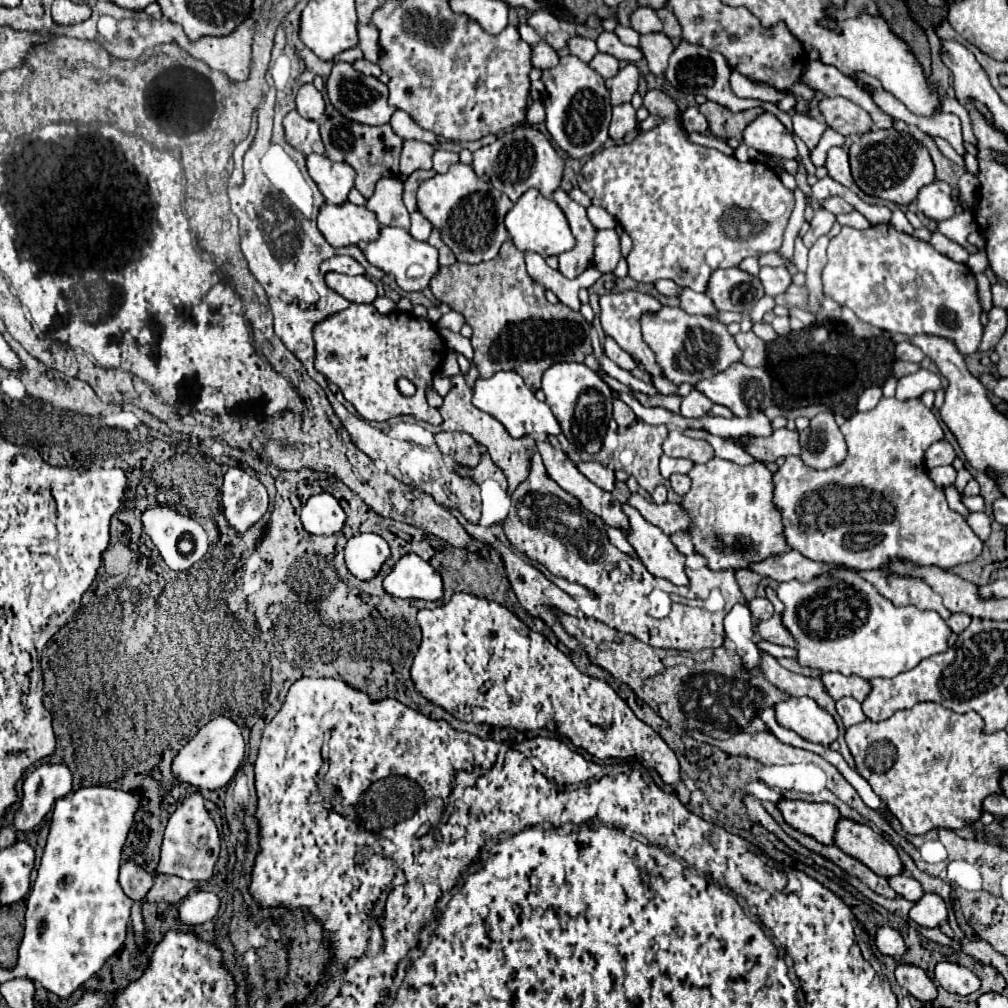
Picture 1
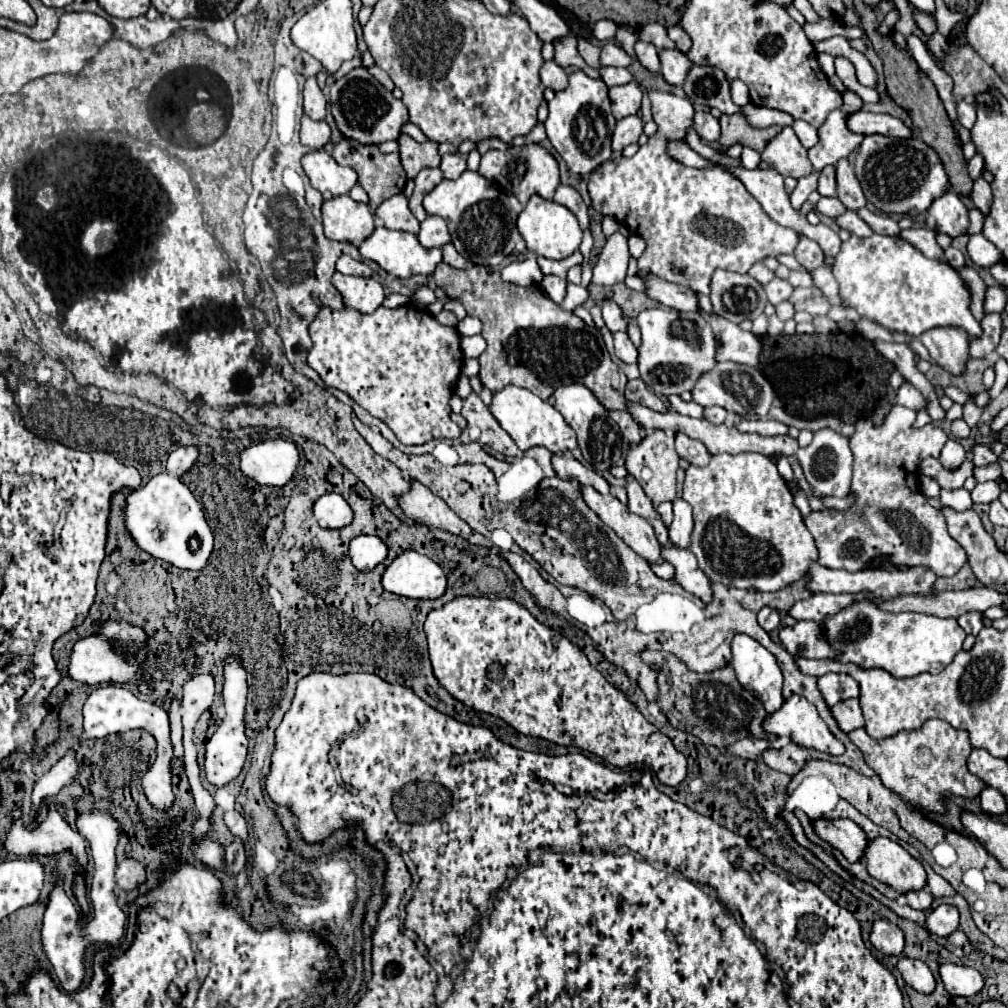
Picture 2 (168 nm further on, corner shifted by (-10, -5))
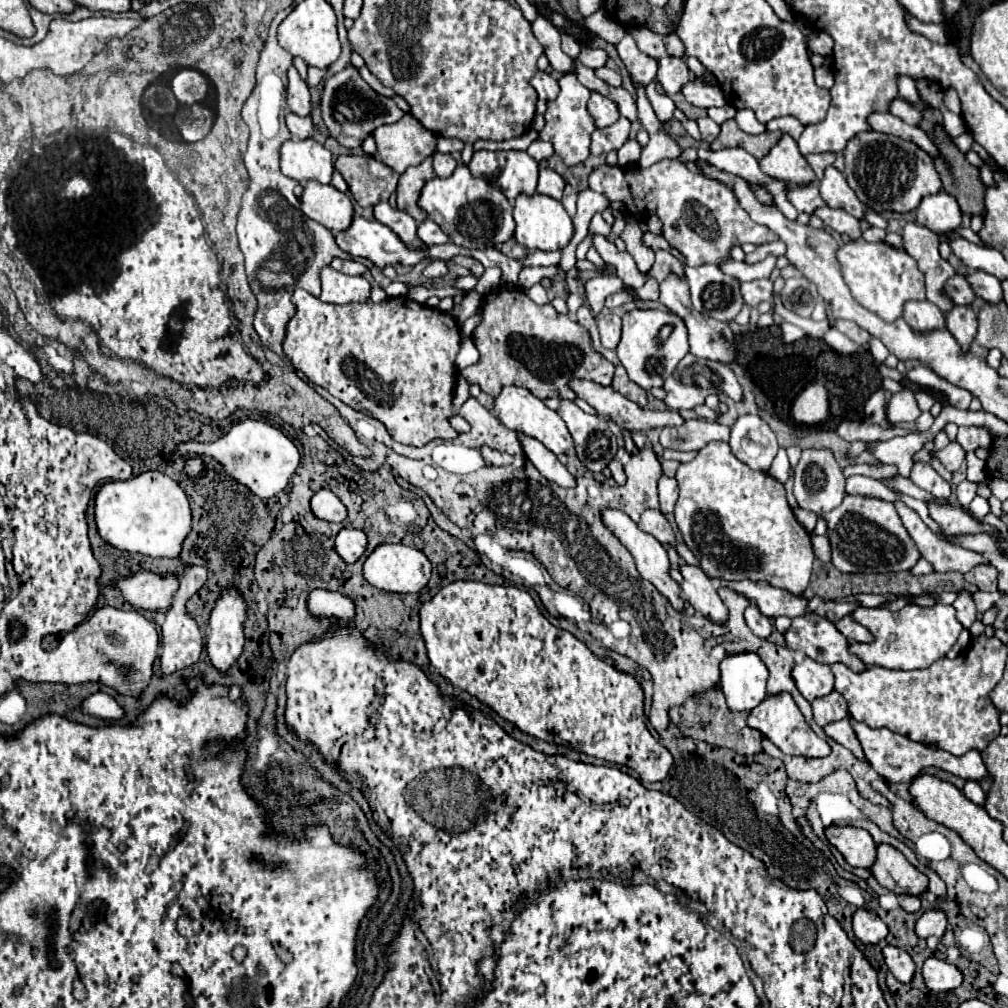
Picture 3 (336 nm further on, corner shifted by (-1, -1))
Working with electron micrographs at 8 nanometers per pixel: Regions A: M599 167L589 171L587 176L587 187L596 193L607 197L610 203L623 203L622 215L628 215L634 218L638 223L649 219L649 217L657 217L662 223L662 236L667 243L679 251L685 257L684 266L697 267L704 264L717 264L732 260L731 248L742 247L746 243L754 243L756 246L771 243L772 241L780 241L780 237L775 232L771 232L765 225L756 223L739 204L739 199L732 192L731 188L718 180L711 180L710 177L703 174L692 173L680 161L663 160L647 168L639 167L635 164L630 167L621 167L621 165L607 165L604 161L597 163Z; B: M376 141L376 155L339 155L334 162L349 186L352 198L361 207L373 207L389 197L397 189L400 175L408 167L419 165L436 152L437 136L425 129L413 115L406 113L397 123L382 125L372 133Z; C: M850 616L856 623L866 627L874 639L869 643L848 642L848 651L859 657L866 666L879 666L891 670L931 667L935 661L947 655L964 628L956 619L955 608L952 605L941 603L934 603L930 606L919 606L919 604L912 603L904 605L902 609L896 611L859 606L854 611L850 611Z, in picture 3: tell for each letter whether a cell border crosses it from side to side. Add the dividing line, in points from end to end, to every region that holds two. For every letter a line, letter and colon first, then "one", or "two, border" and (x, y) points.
A: one
B: two, border (377, 153), (378, 157), (399, 175)
C: one

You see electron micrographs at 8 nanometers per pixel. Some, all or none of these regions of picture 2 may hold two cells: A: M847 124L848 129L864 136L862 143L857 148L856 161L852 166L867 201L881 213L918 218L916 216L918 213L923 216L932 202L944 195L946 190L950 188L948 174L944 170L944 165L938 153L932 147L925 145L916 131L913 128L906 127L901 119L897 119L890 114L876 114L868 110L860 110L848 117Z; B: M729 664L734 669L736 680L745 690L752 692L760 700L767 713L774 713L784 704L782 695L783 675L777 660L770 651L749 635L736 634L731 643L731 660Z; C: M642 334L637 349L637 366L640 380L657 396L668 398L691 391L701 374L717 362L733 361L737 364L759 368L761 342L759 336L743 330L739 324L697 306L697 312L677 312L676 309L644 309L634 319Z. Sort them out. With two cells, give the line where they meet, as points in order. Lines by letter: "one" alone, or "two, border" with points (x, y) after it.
A: two, border (916, 134), (907, 138), (887, 136), (879, 133), (866, 134), (864, 136)
B: one
C: two, border (696, 312), (704, 319), (712, 331), (716, 343), (714, 358), (717, 361)

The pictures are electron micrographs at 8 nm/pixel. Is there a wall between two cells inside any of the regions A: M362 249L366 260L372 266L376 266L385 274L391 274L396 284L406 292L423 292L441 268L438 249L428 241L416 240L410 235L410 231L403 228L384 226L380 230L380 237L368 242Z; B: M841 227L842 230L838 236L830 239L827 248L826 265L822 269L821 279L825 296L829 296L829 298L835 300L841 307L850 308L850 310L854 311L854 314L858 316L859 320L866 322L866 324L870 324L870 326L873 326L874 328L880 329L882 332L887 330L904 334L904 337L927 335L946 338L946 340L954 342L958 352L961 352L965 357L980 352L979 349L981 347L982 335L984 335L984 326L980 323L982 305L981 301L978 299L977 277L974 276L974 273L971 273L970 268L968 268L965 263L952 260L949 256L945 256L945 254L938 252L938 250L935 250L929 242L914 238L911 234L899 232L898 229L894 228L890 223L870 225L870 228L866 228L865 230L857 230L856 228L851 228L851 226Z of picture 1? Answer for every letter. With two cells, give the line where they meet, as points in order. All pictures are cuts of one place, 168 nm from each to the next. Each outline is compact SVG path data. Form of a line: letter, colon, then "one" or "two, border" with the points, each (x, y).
A: one
B: one

